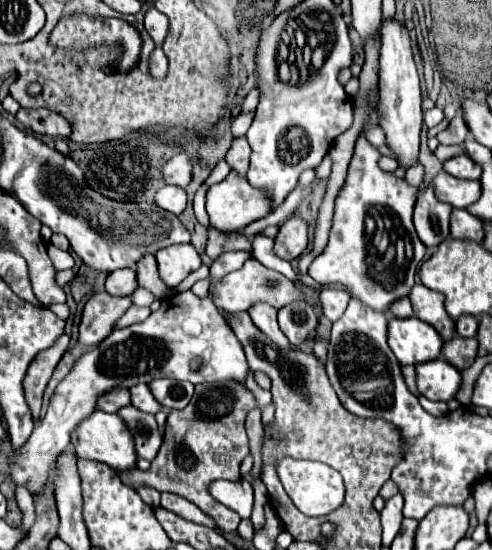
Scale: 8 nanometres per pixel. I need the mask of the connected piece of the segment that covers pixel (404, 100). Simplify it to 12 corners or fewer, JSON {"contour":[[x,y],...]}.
{"contour":[[404,23],[380,27],[380,127],[418,161],[422,95]]}

